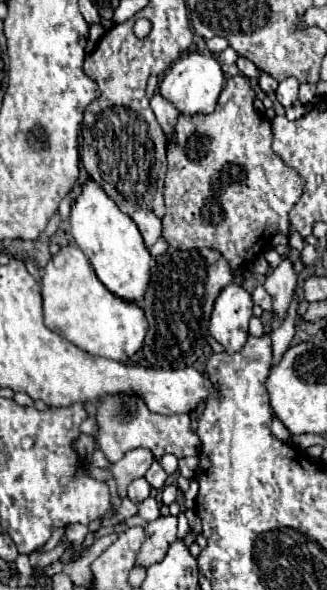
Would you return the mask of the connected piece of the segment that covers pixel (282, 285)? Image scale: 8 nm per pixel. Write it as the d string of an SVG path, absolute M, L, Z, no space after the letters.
M283 256L281 264L267 276L263 284L273 298L273 312L281 318L287 314L295 284L297 284L297 272L293 268L293 260L289 256Z

